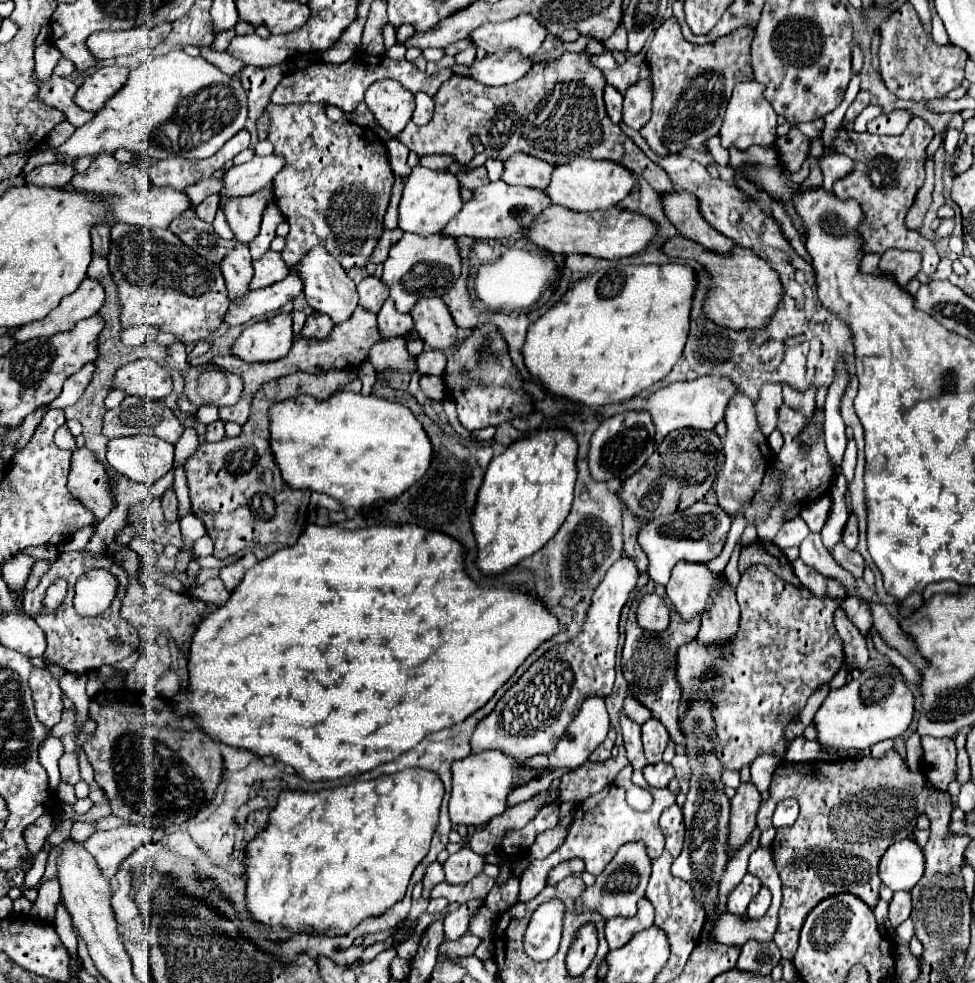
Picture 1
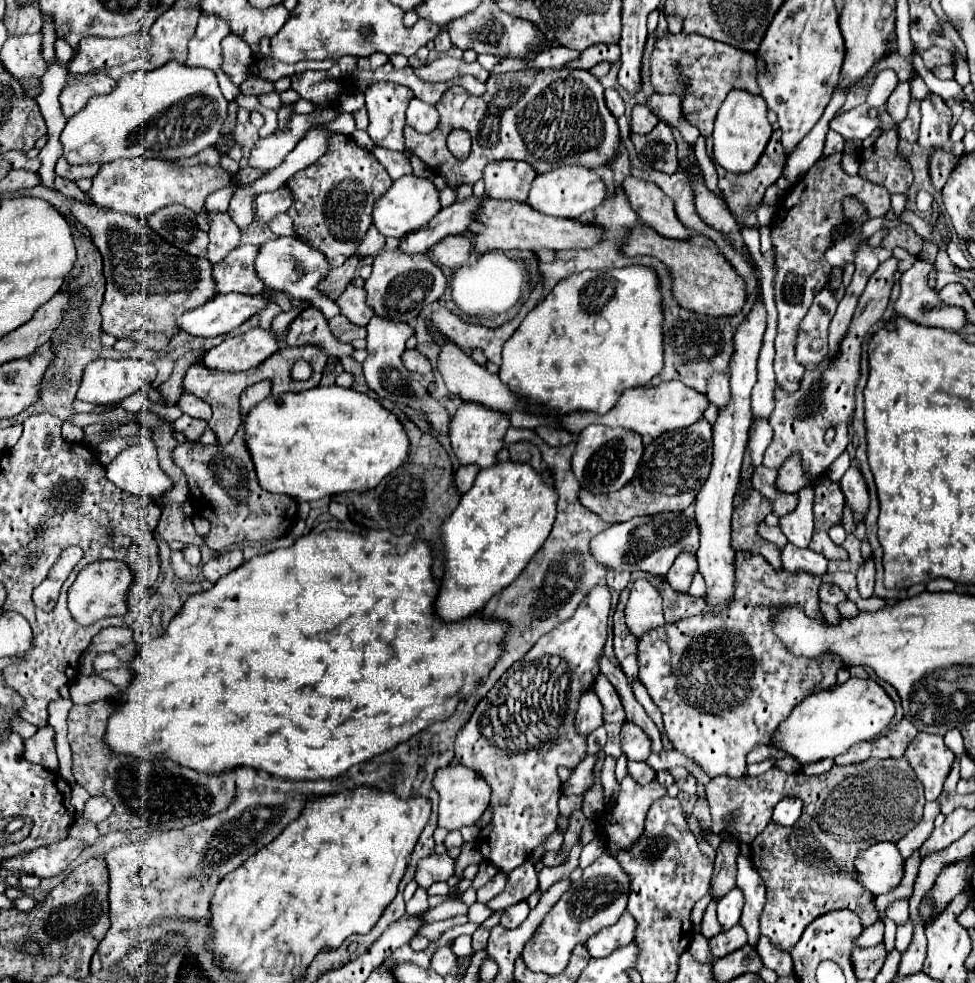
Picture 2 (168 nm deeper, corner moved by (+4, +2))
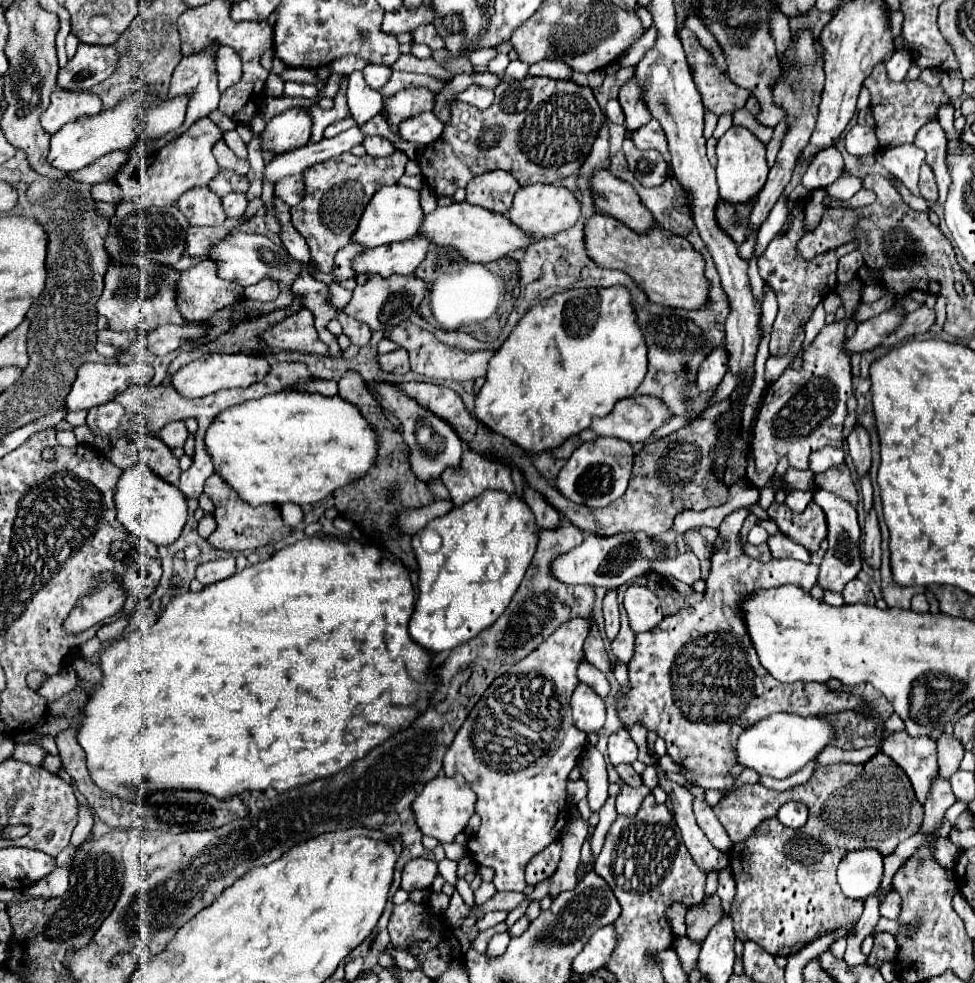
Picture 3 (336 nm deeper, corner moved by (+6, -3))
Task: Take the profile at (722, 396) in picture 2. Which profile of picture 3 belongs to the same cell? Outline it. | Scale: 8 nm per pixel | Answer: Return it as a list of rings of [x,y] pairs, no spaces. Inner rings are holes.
[[[725,346],[713,348],[711,354],[701,362],[697,372],[697,386],[701,392],[717,388],[727,372],[727,350]]]

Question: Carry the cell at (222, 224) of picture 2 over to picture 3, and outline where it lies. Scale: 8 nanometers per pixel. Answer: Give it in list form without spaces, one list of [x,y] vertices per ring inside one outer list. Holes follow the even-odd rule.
[[[195,186],[181,194],[175,206],[193,226],[217,226],[227,216],[221,208],[221,198],[209,186]]]

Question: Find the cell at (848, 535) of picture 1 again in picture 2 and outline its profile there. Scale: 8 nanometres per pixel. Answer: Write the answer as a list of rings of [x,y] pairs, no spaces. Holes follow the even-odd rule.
[[[855,463],[847,469],[847,473],[843,475],[839,485],[841,485],[843,495],[847,499],[847,505],[853,511],[855,525],[859,525],[863,521],[865,513],[867,513],[867,507],[869,507],[869,493],[867,493],[867,485],[865,485],[865,481],[863,481]]]

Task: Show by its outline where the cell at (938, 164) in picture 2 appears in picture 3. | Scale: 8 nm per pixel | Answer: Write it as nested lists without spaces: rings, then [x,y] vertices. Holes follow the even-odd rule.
[[[927,164],[921,166],[921,176],[919,176],[919,194],[927,202],[935,204],[937,198],[937,186],[935,186],[935,176],[931,174],[931,168]]]

